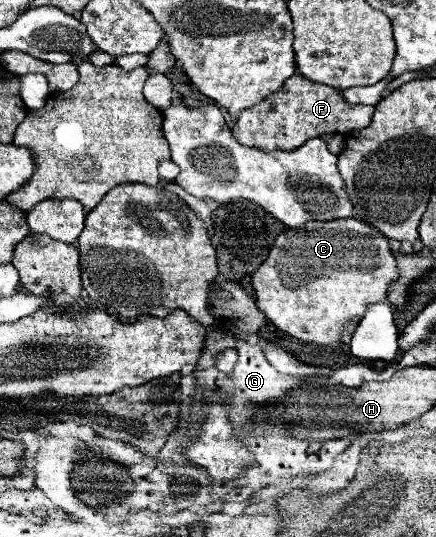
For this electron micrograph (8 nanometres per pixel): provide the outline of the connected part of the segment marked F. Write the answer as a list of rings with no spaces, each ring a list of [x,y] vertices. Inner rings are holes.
[[[292,75],[280,91],[272,93],[258,105],[244,109],[232,129],[232,135],[246,147],[256,147],[262,151],[294,151],[312,137],[324,133],[350,133],[360,131],[370,125],[374,107],[350,105],[342,99],[340,91],[328,85],[308,81],[302,75]]]

